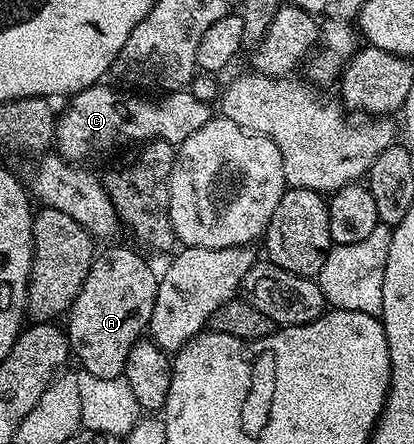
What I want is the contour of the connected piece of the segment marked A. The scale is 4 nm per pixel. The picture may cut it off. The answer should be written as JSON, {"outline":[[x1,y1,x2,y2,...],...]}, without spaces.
{"outline":[[110,247,94,256,92,269,64,323,78,367,95,377,116,378,126,369,128,353,150,326,159,276,130,247]]}

